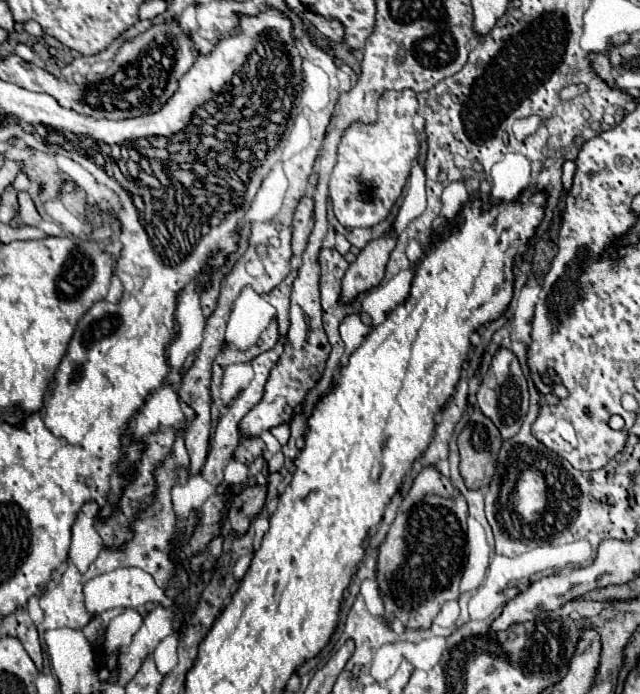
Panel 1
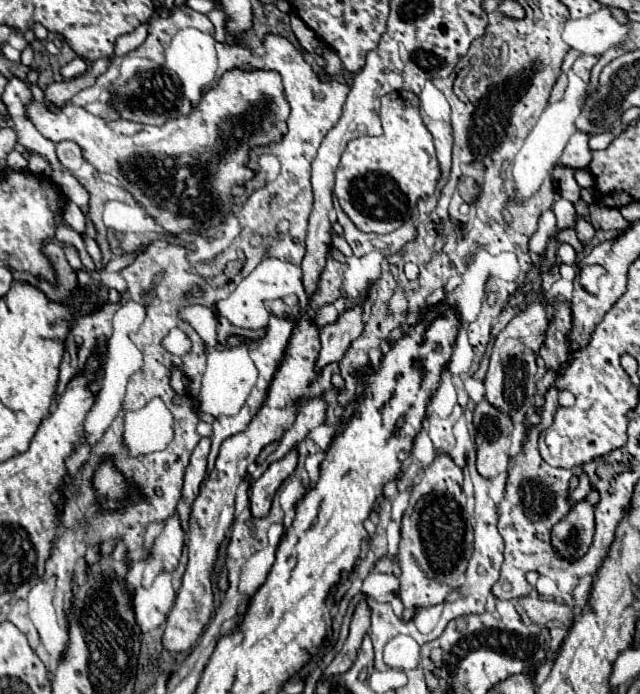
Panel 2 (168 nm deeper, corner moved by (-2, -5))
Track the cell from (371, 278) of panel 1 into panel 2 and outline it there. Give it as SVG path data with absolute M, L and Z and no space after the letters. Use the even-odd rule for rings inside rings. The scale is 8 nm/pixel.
M357 303L341 311L335 323L325 325L321 329L321 353L317 369L321 369L327 363L339 361L345 355L351 341L357 339L363 331L363 313L365 313L365 303Z

